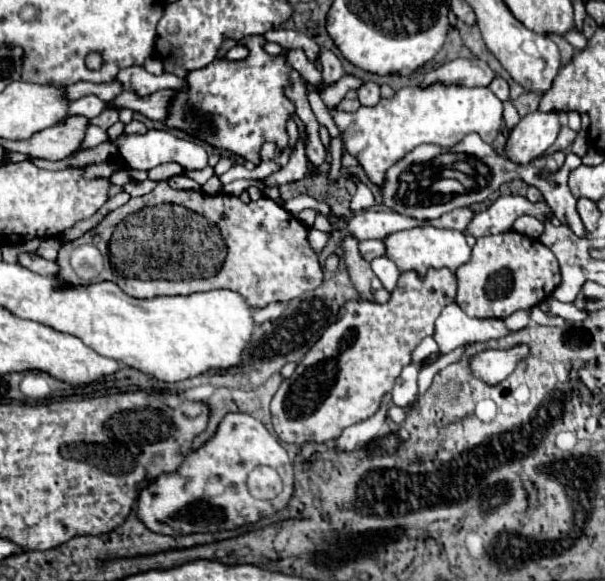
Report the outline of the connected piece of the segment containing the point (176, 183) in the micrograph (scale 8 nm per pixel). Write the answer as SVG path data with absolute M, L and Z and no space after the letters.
M184 175L172 176L167 182L173 189L200 191L202 188L196 181Z

